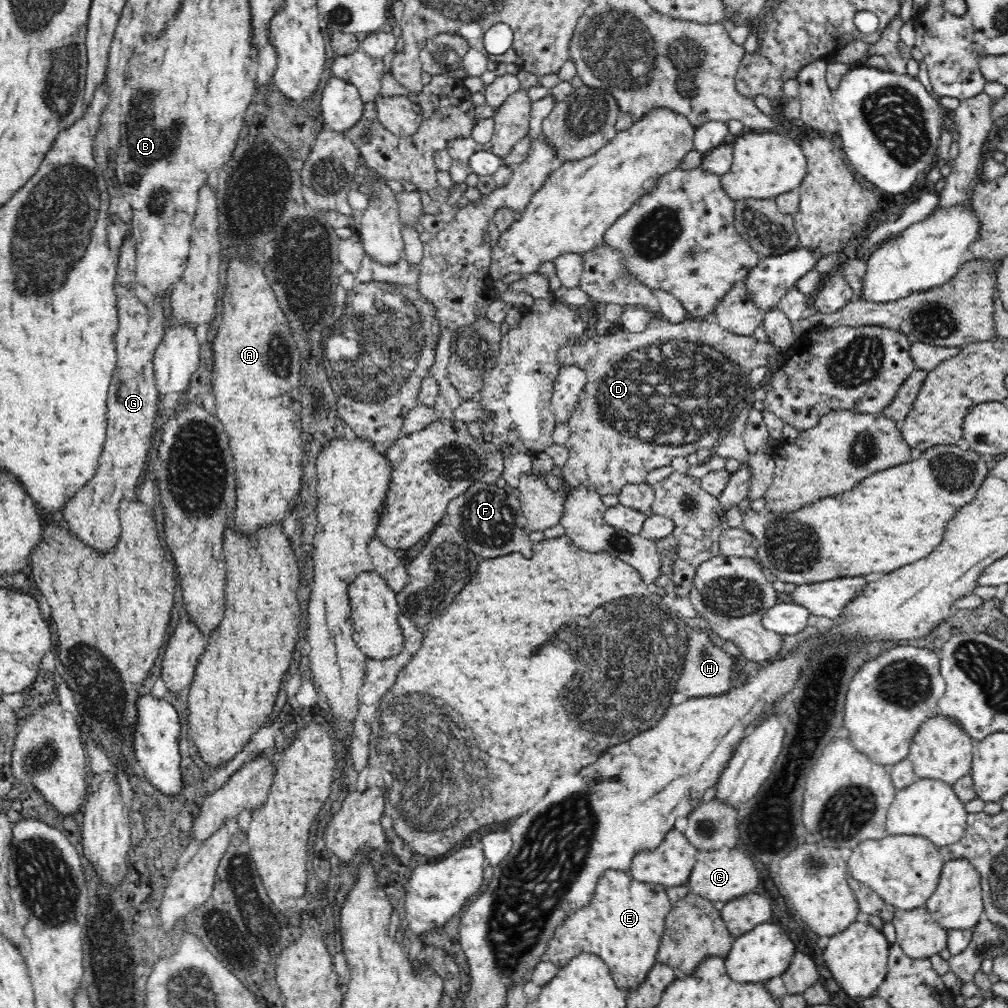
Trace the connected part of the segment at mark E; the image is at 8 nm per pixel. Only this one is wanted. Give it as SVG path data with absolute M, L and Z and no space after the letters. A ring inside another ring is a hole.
M608 870L600 880L600 890L584 914L576 914L568 926L560 928L556 942L548 946L548 961L564 968L574 956L586 952L600 956L608 964L614 982L622 990L636 990L656 964L656 954L664 934L665 919L672 906L665 887L648 885L631 878L628 872Z

